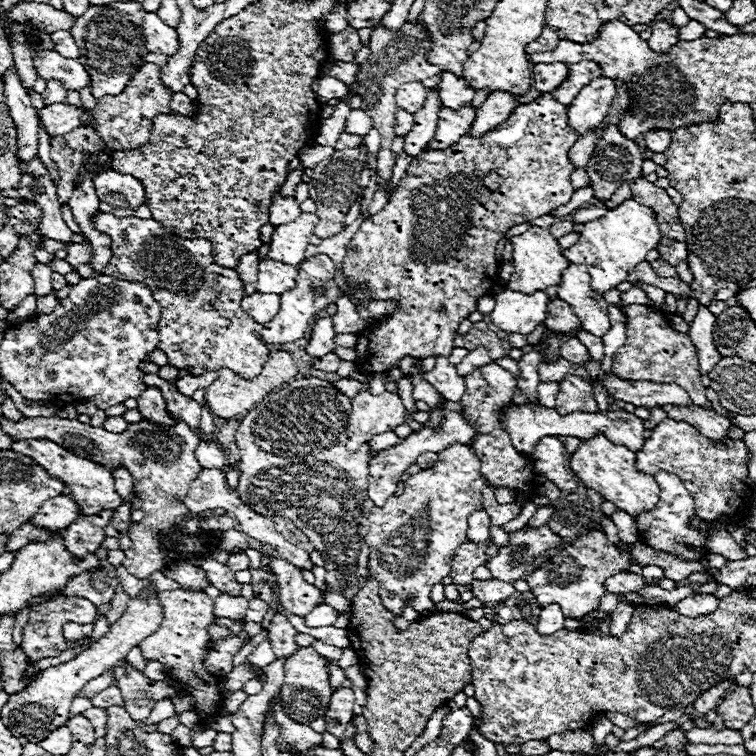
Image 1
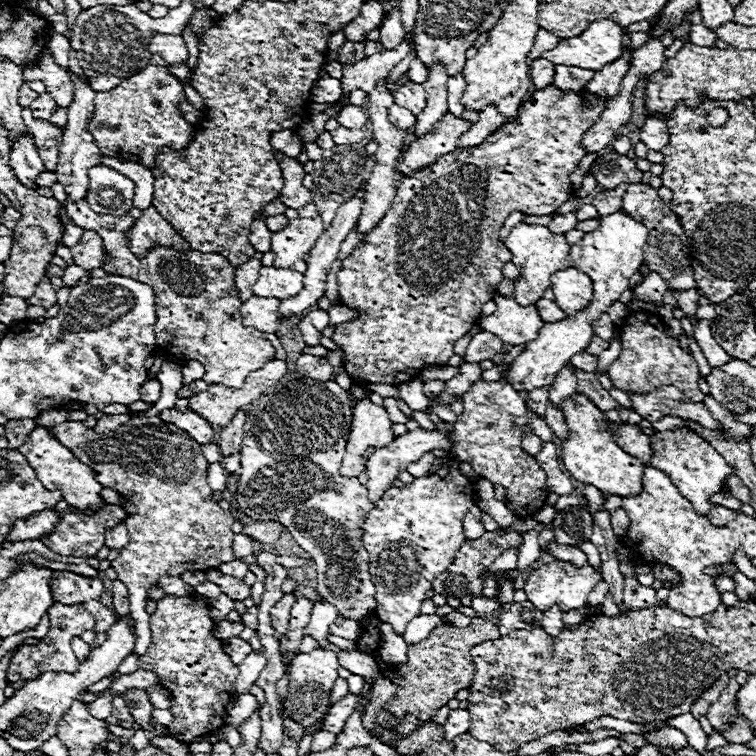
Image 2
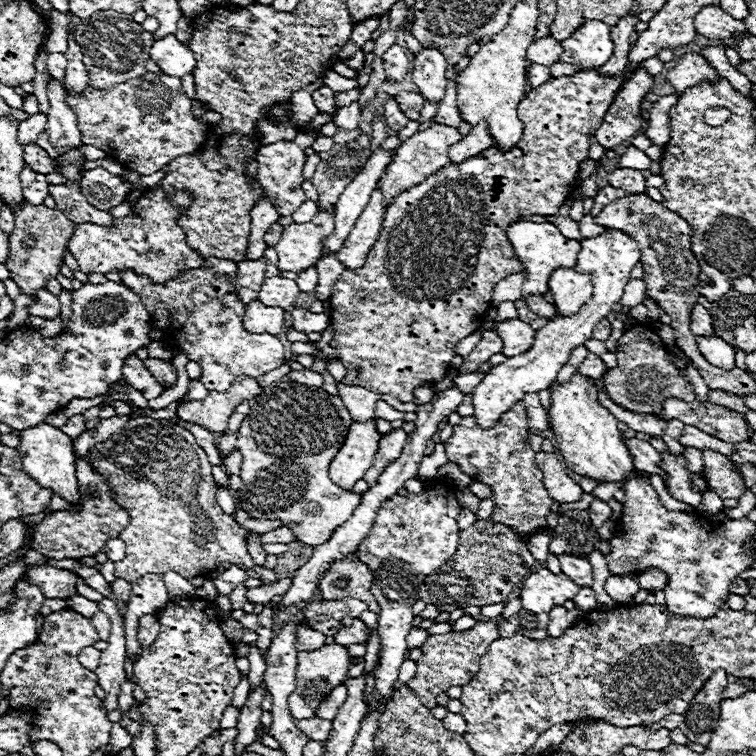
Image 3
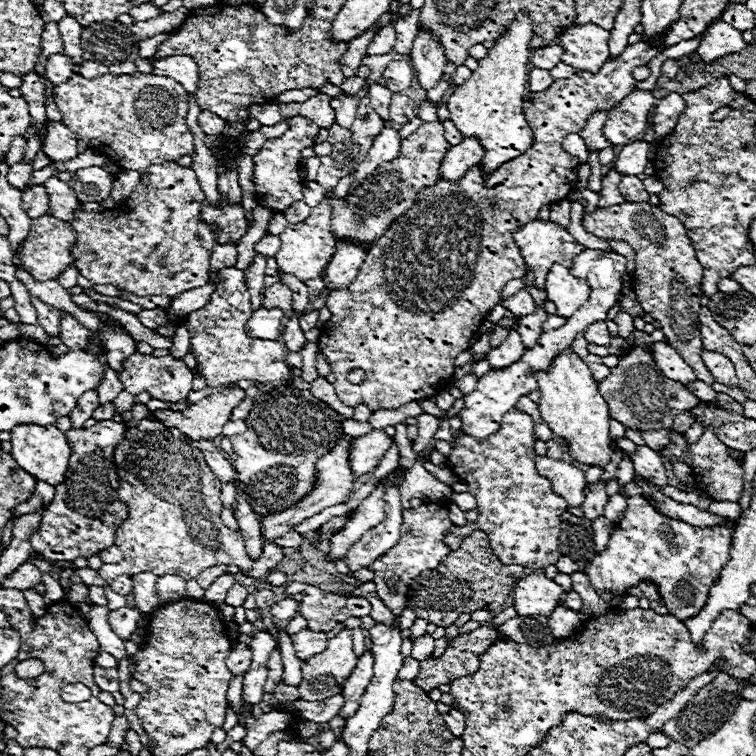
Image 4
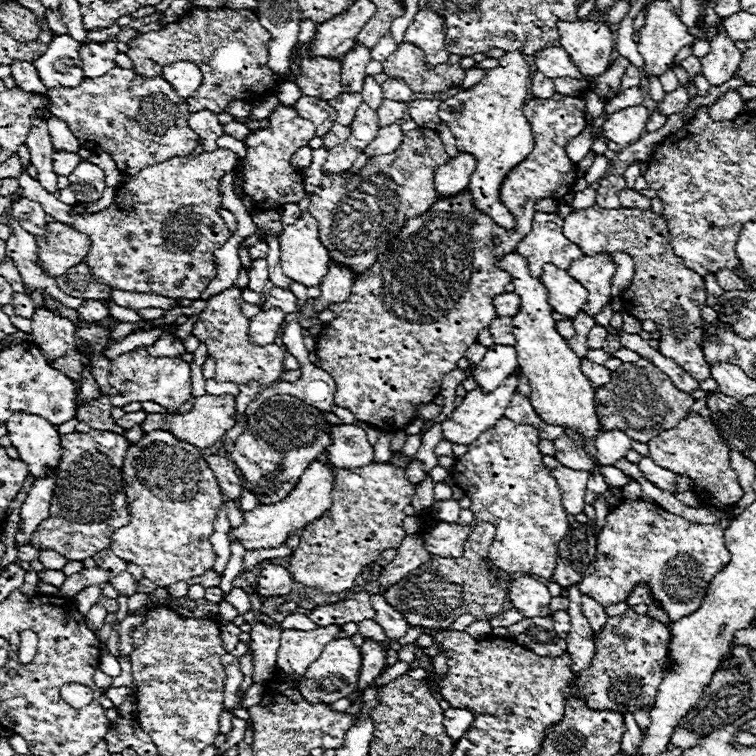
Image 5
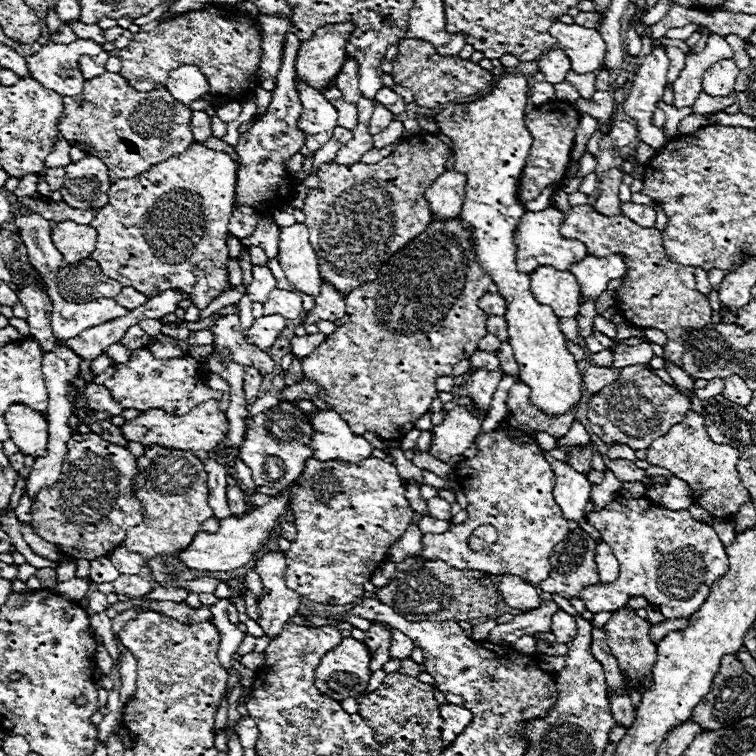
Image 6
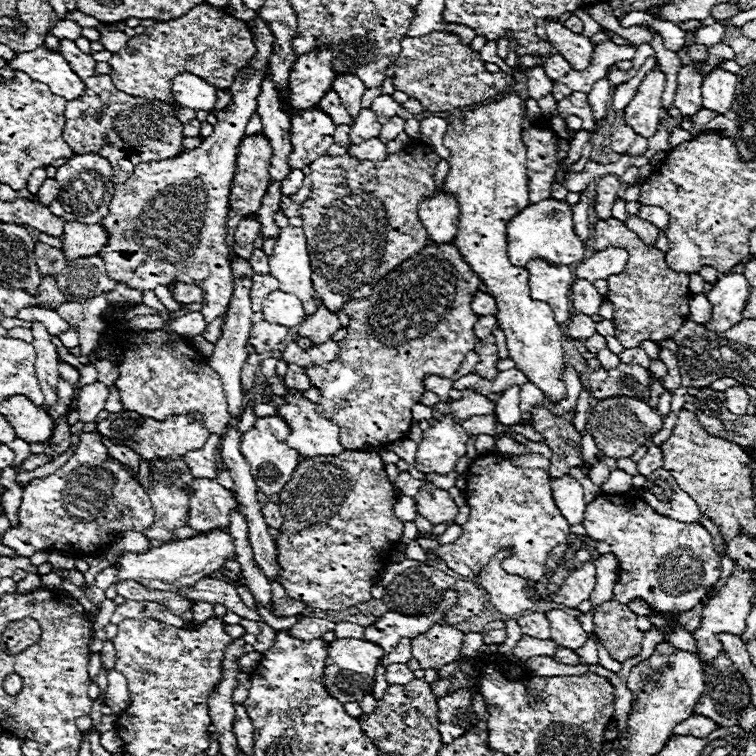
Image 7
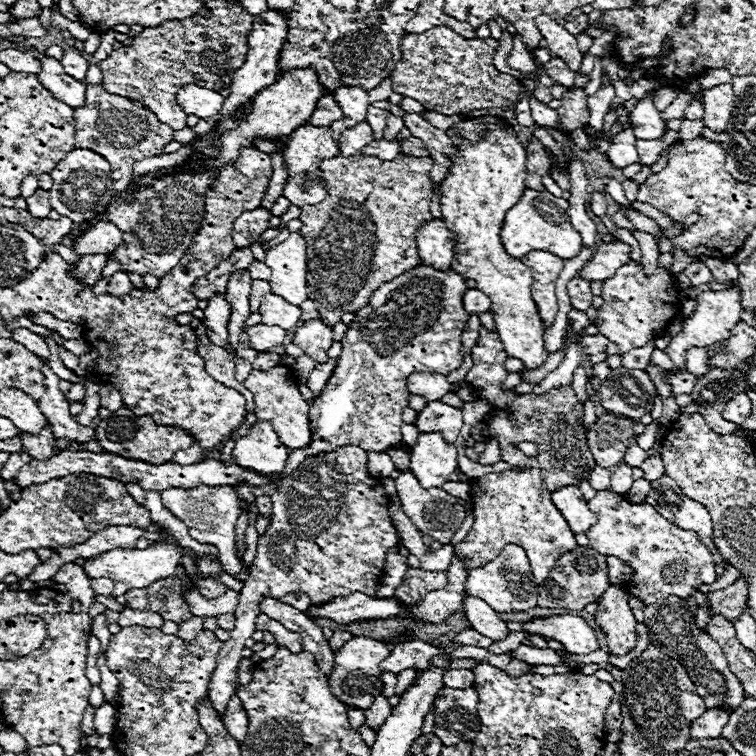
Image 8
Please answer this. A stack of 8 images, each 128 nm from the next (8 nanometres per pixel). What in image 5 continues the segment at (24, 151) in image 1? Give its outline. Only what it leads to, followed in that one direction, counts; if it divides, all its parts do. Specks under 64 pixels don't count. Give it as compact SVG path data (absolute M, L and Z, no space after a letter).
M22 198L12 204L12 214L20 220L20 224L30 232L30 234L44 234L44 224L46 224L46 212L42 206L34 200Z

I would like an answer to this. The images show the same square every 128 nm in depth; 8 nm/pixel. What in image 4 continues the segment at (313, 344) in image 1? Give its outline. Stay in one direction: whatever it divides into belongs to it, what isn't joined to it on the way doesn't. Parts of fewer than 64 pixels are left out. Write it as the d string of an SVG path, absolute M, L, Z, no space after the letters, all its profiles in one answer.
M284 274L282 284L286 284L290 290L292 290L292 298L294 298L294 314L298 318L302 318L302 314L306 314L306 308L308 308L308 288L302 280L290 276L290 274Z

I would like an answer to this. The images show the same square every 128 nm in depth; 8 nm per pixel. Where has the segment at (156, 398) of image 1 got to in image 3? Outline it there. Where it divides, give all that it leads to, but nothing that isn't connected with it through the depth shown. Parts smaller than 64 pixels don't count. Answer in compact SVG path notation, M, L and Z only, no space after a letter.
M136 356L126 358L126 362L124 362L124 378L128 380L128 384L134 390L140 390L146 400L158 398L164 392L162 386L158 386L158 380L154 380L154 376L142 366L142 360L138 360Z

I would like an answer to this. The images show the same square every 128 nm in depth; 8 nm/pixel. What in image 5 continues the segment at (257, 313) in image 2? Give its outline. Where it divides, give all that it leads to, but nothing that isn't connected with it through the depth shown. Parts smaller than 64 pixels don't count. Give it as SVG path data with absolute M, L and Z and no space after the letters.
M262 310L254 318L250 318L248 338L250 338L250 342L260 344L260 346L272 344L274 338L278 336L282 324L284 324L282 310Z

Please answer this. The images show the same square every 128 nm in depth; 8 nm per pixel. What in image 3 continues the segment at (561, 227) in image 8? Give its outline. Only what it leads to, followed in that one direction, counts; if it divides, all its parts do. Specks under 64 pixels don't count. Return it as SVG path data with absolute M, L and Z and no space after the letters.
M516 222L508 228L506 236L510 238L510 244L512 248L516 250L514 254L518 254L518 260L522 262L524 266L524 284L522 284L522 298L514 302L516 310L518 310L518 316L520 320L528 322L534 330L542 328L548 320L536 316L534 312L528 310L526 306L526 296L530 294L546 294L548 292L548 278L550 274L554 272L554 268L558 266L576 266L576 254L580 250L580 242L578 240L570 240L570 238L564 238L560 234L560 230L550 224L550 222Z

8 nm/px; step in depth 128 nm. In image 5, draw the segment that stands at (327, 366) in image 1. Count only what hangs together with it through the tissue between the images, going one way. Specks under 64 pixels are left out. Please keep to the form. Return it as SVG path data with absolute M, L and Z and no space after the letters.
M228 288L216 296L212 296L206 304L206 308L198 314L198 322L194 324L192 334L208 346L208 354L216 362L216 382L248 382L258 380L262 386L268 386L276 380L280 380L280 374L284 372L284 350L276 344L258 346L248 342L248 320L242 314L242 288Z

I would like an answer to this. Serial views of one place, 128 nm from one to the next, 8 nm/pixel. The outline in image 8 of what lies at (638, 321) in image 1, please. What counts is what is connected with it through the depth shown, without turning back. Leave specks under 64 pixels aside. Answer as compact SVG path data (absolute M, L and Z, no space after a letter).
M604 412L592 424L586 438L596 464L604 468L618 466L624 462L624 454L630 446L630 440L636 438L634 420L622 414Z

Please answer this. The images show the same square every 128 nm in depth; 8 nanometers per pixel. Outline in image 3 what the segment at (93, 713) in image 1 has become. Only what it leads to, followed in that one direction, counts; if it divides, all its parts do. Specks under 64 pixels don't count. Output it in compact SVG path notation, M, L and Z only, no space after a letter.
M104 598L100 602L102 612L110 618L112 630L108 638L108 648L102 652L100 666L94 670L98 676L98 684L106 692L106 698L102 700L102 708L106 712L118 710L118 692L122 682L126 680L124 674L124 660L126 660L126 638L124 638L124 622L118 614L118 606L114 600Z

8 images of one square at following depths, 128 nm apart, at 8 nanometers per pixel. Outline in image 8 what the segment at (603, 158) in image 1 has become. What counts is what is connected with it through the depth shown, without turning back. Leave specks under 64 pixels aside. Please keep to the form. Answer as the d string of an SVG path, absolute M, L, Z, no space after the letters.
M632 230L634 238L640 242L640 250L642 250L642 266L646 270L646 274L652 274L658 268L658 244L654 240L652 234L648 232L640 232L640 230Z

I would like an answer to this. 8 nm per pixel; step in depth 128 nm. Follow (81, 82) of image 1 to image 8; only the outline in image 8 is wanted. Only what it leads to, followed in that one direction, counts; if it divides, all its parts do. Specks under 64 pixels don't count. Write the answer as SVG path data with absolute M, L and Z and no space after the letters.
M38 188L30 198L26 198L28 202L28 212L36 218L48 218L48 212L52 210L50 206L50 192Z

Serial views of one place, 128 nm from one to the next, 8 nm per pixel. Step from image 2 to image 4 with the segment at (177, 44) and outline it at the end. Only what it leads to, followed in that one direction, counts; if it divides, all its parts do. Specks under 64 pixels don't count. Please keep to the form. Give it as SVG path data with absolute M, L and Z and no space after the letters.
M166 56L154 62L154 74L178 80L186 92L194 94L198 84L198 66L192 56Z

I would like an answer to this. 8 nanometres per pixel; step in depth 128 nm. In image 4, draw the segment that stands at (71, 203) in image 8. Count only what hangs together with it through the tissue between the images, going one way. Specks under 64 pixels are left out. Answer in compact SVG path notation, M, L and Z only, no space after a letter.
M98 166L82 168L76 172L76 184L74 184L76 196L82 202L102 202L110 196L112 190L112 174Z

